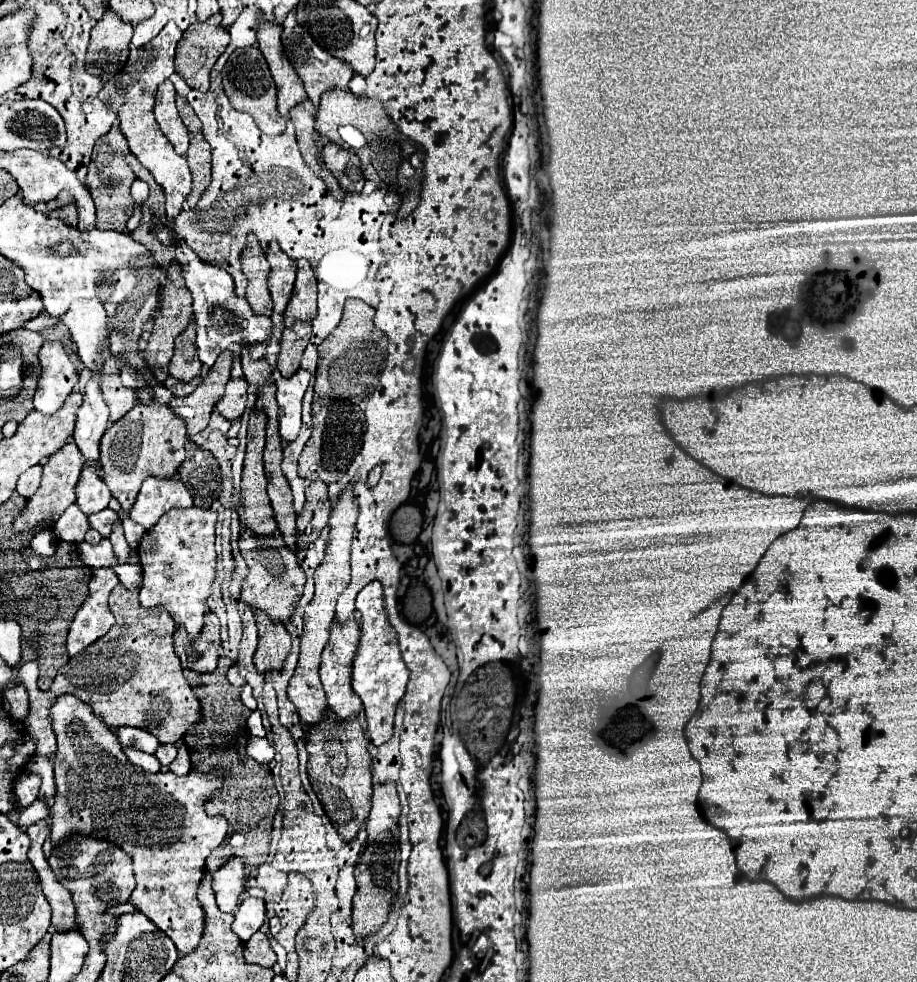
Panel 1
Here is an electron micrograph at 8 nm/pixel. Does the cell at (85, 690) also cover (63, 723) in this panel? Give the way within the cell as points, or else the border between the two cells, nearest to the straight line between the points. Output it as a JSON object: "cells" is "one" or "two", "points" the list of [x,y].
{"cells":"two","points":[[52,757],[55,756],[57,751],[57,739],[51,722],[51,708],[58,697],[68,694],[79,698],[92,707],[93,712],[109,726]]}

